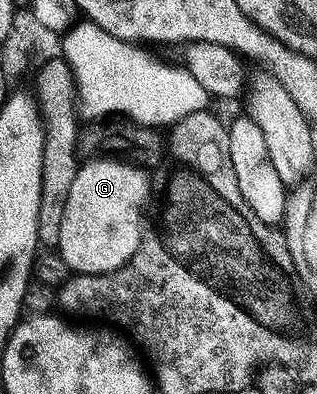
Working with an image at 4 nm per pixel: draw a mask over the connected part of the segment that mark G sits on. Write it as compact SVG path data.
M125 158L86 159L71 182L56 247L70 273L94 276L127 263L141 241L141 215L146 215L150 200L151 176L144 167Z

